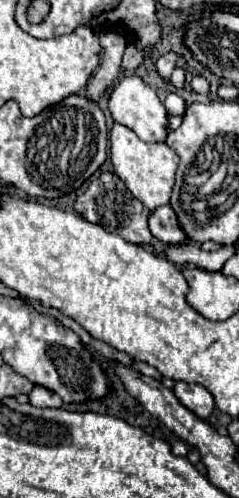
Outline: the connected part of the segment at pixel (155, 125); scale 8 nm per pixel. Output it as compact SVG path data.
M137 75L123 77L121 81L115 83L115 87L109 95L109 111L111 111L115 123L129 127L143 141L165 141L165 137L167 137L165 127L169 125L169 113L163 107L163 103L159 101L157 93Z

